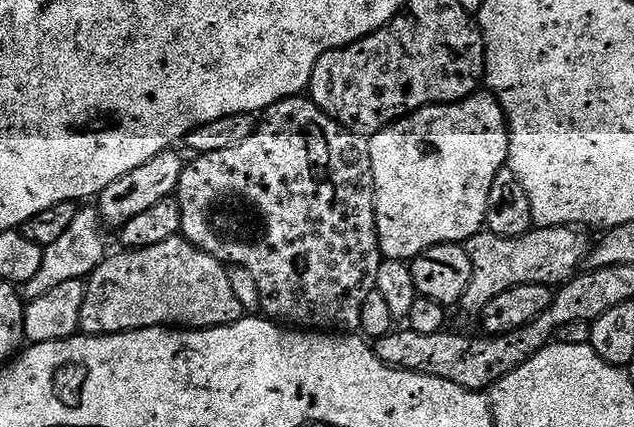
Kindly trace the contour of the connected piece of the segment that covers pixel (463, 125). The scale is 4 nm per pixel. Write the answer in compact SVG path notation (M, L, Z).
M476 93L468 99L461 99L457 103L444 103L434 107L422 107L420 111L412 111L404 115L397 122L383 127L376 135L370 136L367 144L369 157L371 158L371 176L375 182L375 224L379 230L379 250L383 259L401 259L410 261L415 259L430 247L436 247L442 243L466 244L480 231L484 230L487 222L487 202L489 201L489 185L493 185L493 177L502 167L507 166L507 154L509 153L509 133L507 132L507 114L501 109L501 105L490 93Z

